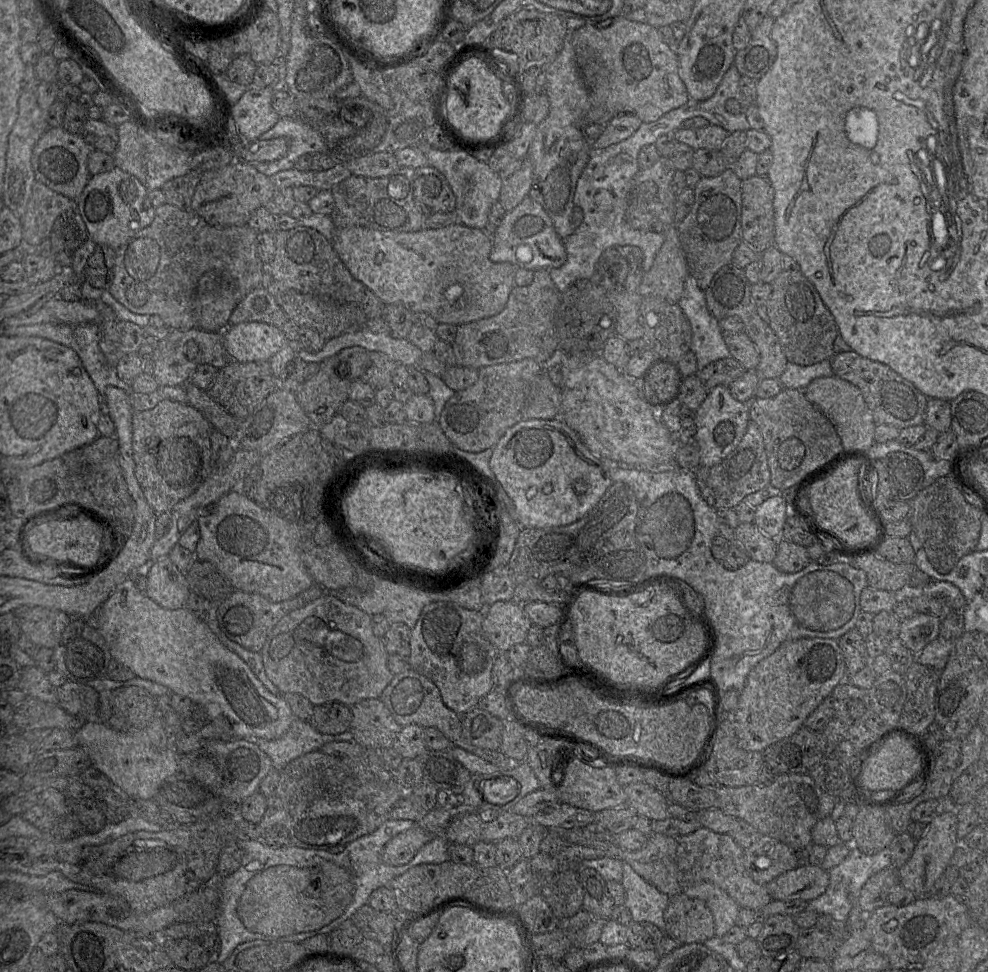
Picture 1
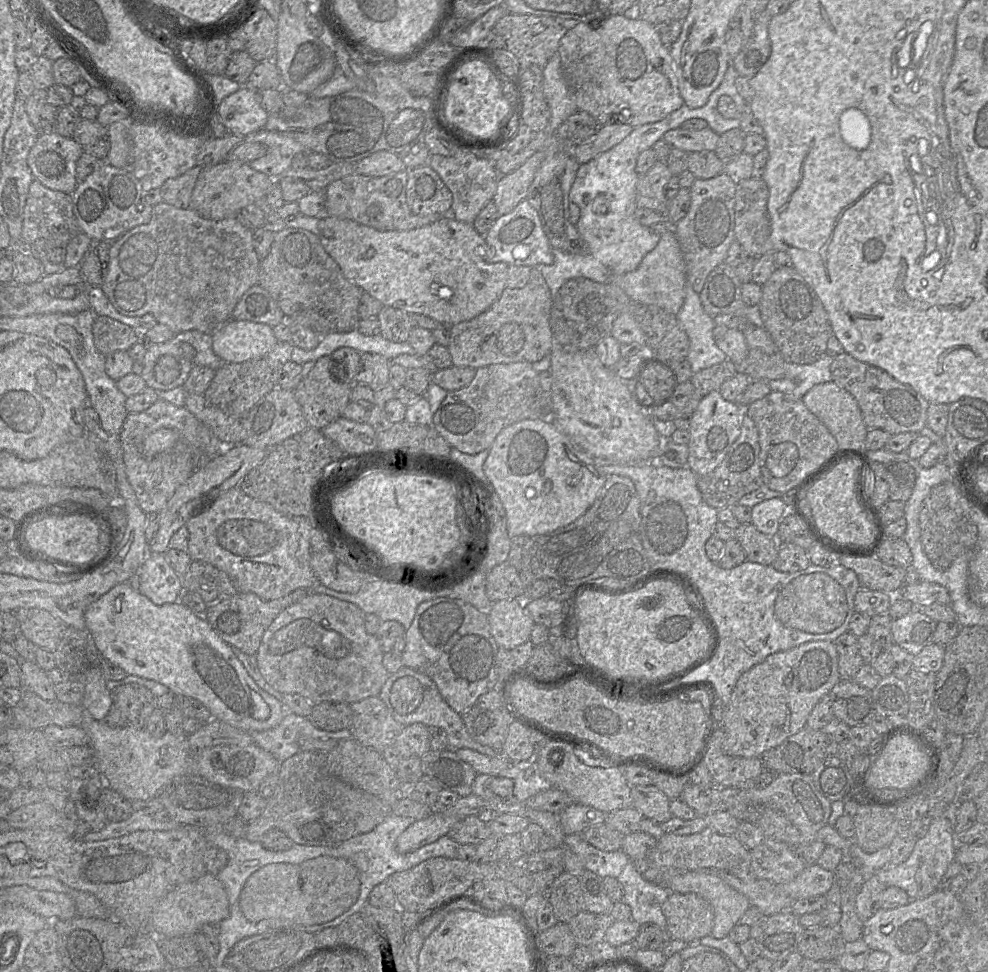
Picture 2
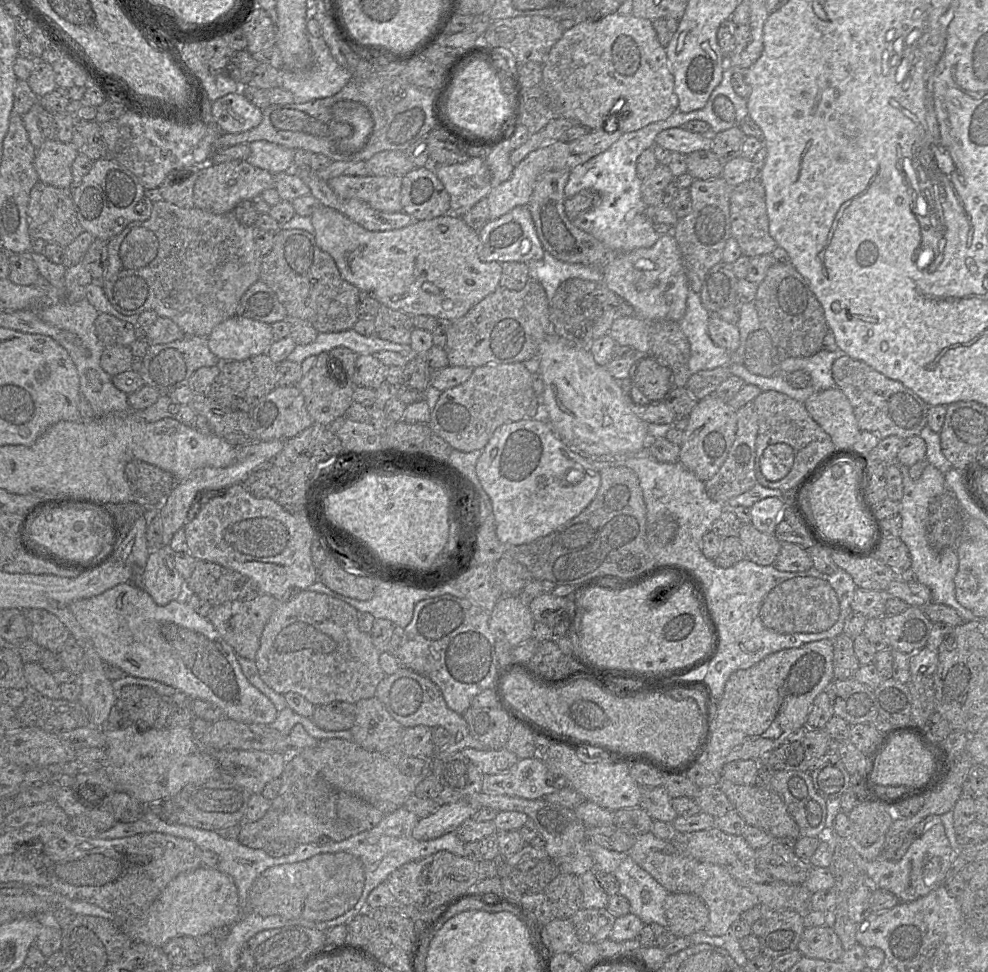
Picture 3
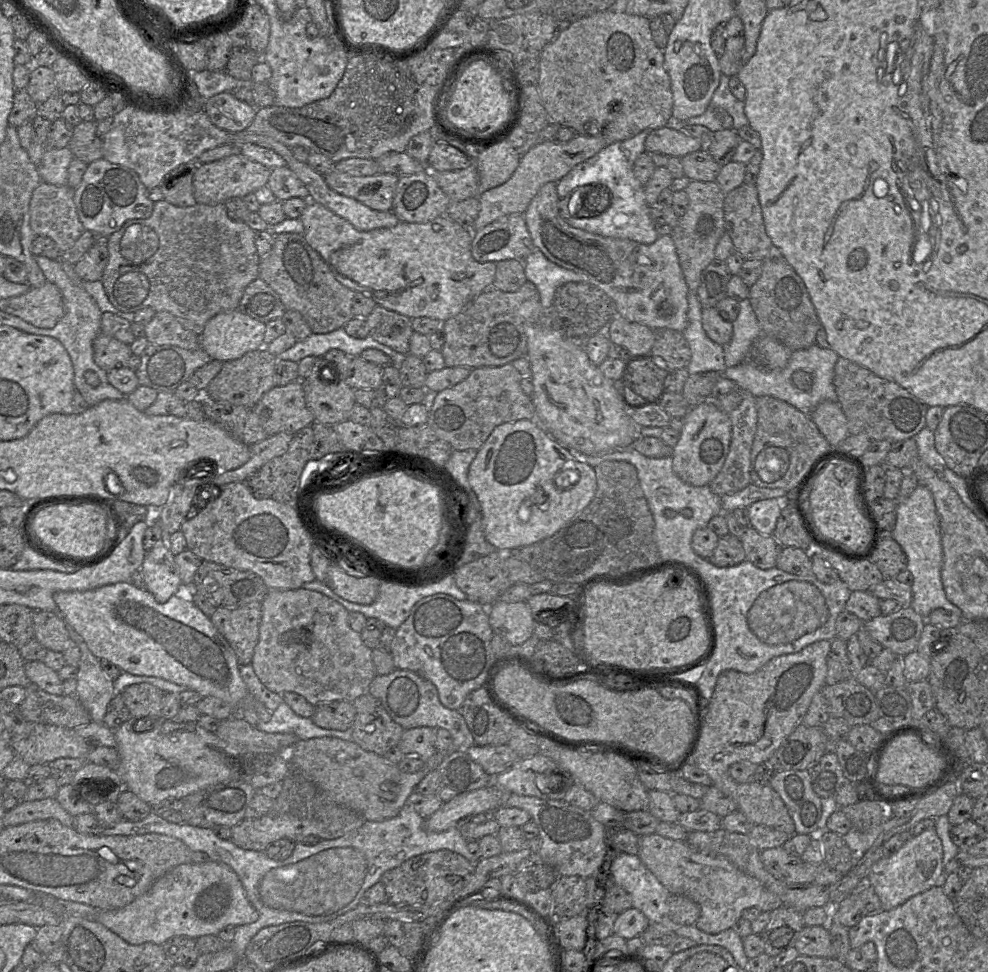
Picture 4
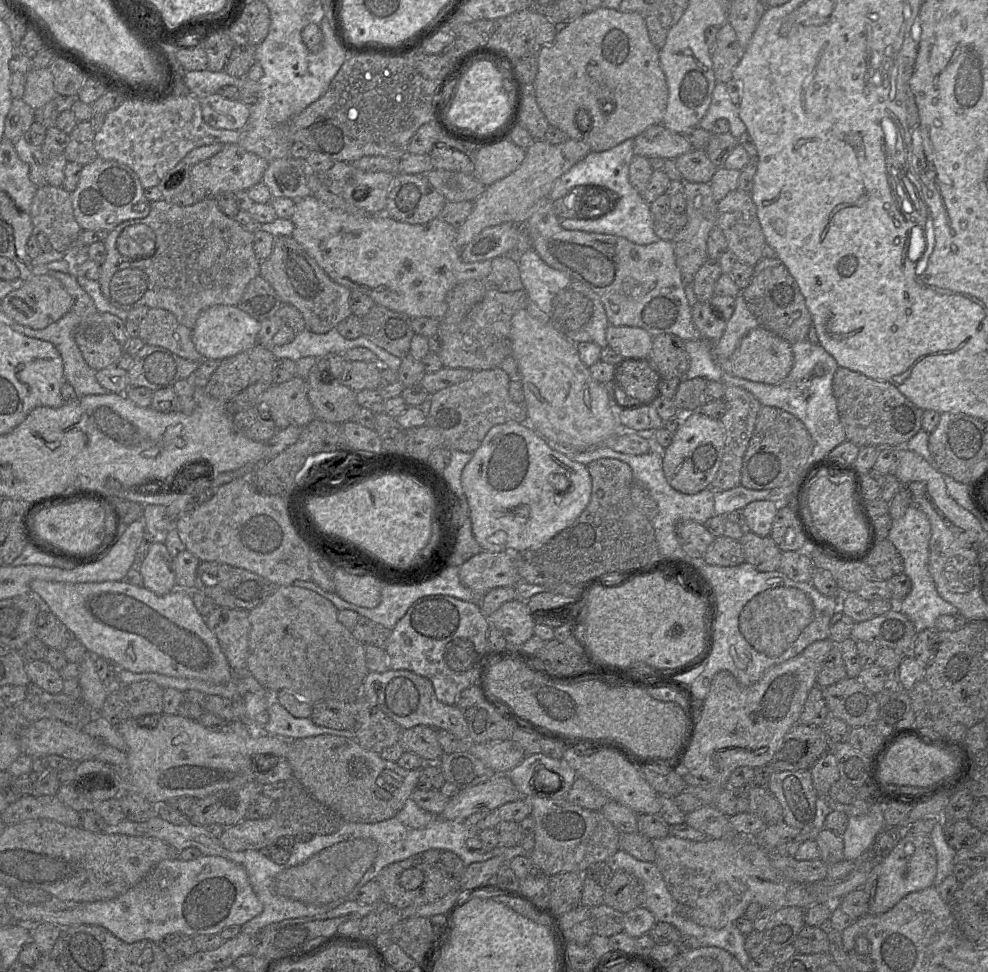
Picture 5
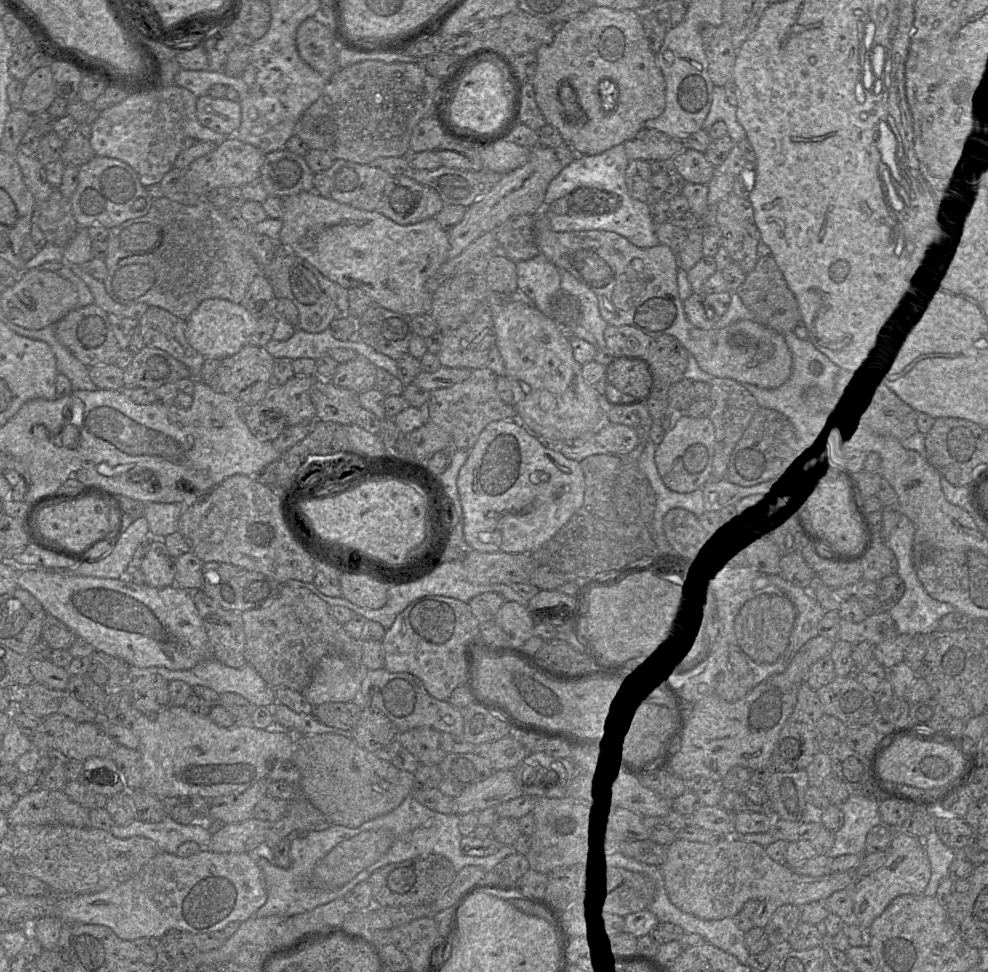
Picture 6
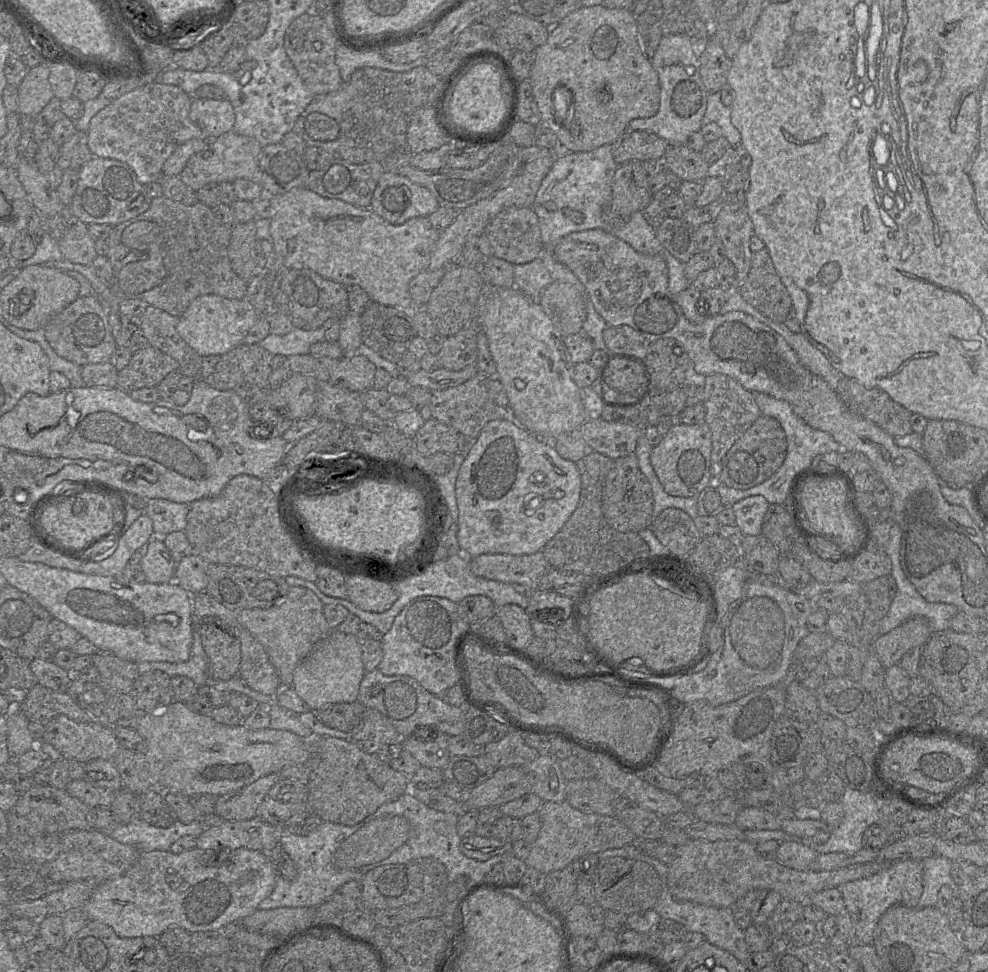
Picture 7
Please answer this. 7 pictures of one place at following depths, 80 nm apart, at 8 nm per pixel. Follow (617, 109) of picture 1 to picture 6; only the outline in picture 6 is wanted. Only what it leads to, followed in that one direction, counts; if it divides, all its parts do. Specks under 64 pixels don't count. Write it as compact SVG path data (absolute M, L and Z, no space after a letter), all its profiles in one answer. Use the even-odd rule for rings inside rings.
M592 6L585 12L573 16L564 22L562 29L555 33L553 41L548 45L540 46L535 54L537 66L535 75L531 81L534 86L535 101L541 110L546 123L558 130L564 143L569 145L577 155L596 155L616 145L624 144L644 128L644 124L647 120L658 117L665 109L665 80L662 71L656 62L656 53L651 50L645 35L640 12L634 10L615 10L612 7ZM579 108L583 108L588 115L588 122L583 127L577 127L574 123L574 112Z

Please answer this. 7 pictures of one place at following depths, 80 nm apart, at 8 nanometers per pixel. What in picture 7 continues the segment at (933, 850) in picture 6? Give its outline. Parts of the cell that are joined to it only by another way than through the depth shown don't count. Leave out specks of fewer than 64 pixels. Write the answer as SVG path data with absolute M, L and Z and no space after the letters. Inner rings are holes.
M931 856L922 860L923 892L916 908L933 907L940 888L951 884L952 861L943 856Z

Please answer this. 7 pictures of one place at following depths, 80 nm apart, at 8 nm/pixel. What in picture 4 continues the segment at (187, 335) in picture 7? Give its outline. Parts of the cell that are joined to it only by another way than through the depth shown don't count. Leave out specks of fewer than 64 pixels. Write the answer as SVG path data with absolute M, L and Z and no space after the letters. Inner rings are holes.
M239 310L212 317L199 336L200 347L212 360L227 362L264 347L266 323Z

